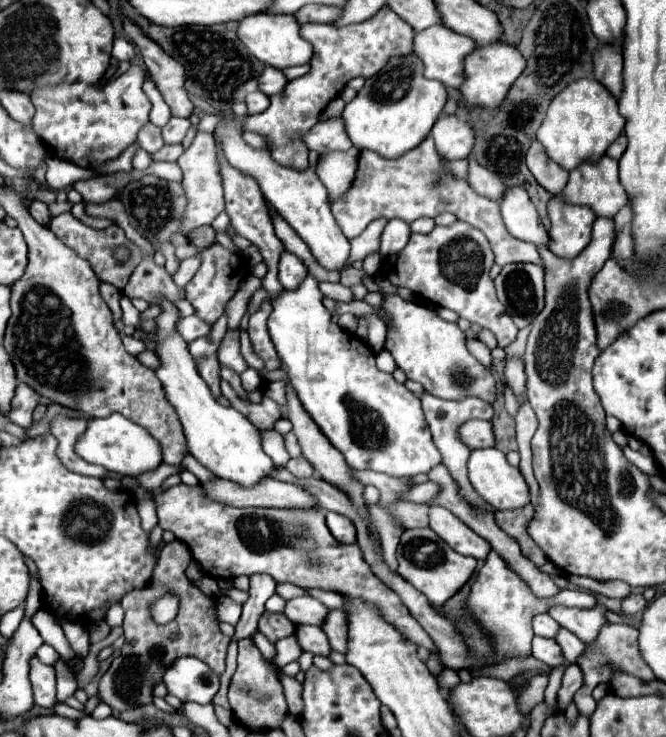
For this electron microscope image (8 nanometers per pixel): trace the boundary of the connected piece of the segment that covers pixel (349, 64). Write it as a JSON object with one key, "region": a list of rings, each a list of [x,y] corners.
{"region":[[[388,6],[380,8],[372,18],[360,24],[336,28],[332,24],[310,22],[300,28],[300,34],[314,48],[314,54],[310,58],[310,72],[302,78],[290,80],[282,94],[270,98],[268,110],[256,116],[248,116],[243,125],[245,131],[258,132],[270,138],[274,160],[280,164],[292,164],[294,168],[308,166],[308,150],[300,142],[300,134],[310,130],[318,122],[318,116],[324,112],[328,102],[334,100],[352,78],[370,78],[378,74],[390,58],[408,56],[412,52],[414,38],[414,30]]]}

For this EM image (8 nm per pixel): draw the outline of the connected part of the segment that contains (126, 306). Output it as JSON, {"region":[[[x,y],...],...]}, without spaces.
{"region":[[[122,296],[120,304],[122,304],[122,310],[124,310],[124,324],[138,328],[140,326],[140,312],[132,306],[130,298],[128,296]]]}

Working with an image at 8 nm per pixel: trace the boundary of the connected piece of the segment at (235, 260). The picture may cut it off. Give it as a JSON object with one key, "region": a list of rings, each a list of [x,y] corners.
{"region":[[[192,242],[176,246],[178,260],[186,260],[186,258],[196,256],[196,254],[200,256],[200,270],[185,287],[186,300],[194,306],[194,314],[198,318],[202,318],[208,324],[214,324],[224,314],[224,306],[236,294],[240,282],[250,274],[250,264],[240,252],[234,254],[220,244],[212,244],[210,248],[204,248],[204,250],[198,250]]]}

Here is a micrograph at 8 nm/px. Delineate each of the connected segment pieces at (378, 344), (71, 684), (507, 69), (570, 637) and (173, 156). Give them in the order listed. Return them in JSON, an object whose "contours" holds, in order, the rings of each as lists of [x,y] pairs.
{"contours":[[[[364,314],[362,316],[368,324],[368,346],[374,350],[374,354],[378,354],[382,350],[382,344],[384,344],[384,336],[386,336],[386,324],[376,318],[376,316],[370,316],[370,314]]],[[[59,659],[54,665],[56,670],[56,697],[59,703],[73,695],[78,689],[74,674],[67,667],[65,661]]],[[[504,42],[486,48],[476,48],[474,52],[470,52],[464,58],[464,84],[458,88],[466,108],[496,108],[524,68],[526,62],[522,62],[522,54],[514,46]]],[[[560,628],[554,640],[560,644],[562,654],[564,654],[564,658],[566,658],[570,664],[574,664],[574,658],[578,658],[578,654],[582,654],[584,642],[582,642],[578,636],[574,636],[570,630]]],[[[162,146],[156,154],[152,154],[154,160],[166,160],[166,162],[176,162],[180,158],[180,154],[184,152],[184,148],[178,146]]]]}

